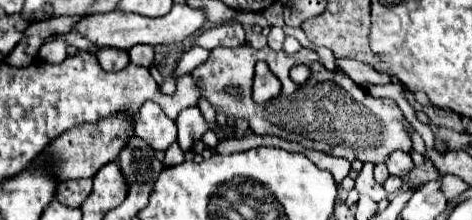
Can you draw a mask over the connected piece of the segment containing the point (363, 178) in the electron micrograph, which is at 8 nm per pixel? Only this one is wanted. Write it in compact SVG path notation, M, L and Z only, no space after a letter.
M370 162L364 163L362 171L355 179L354 187L360 195L366 195L366 197L370 197L372 201L376 201L376 203L378 203L378 201L386 199L386 197L388 197L388 193L386 193L386 191L380 187L380 184L375 181L373 174L370 174L373 170L374 164Z

